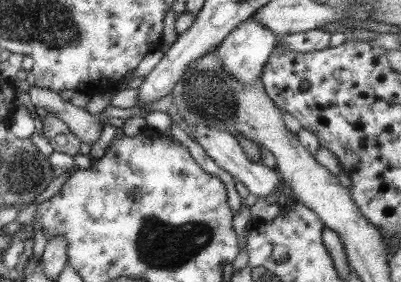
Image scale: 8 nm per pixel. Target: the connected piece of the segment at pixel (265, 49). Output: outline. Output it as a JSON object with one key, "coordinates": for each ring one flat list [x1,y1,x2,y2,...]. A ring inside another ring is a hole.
{"coordinates":[[247,18,223,37,214,54,221,62,221,68,233,80,243,82,243,84,251,84,253,80,257,80,261,76,261,68,263,68,263,64,267,62,271,52,274,50,277,37,263,24,255,22,253,18]]}

